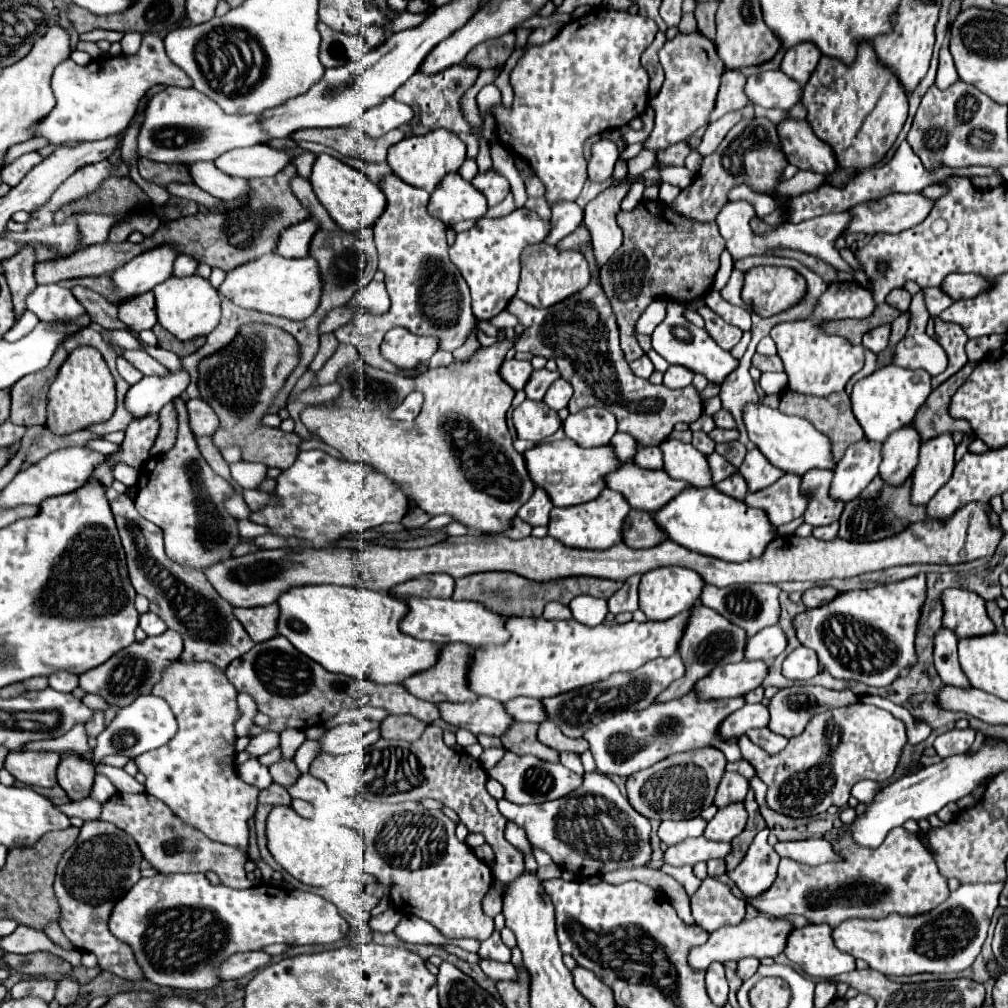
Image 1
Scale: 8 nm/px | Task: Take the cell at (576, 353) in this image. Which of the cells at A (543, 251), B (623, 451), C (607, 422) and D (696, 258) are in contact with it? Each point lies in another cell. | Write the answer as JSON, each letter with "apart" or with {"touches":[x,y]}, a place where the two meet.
{"A":{"touches":[555,303]},"B":{"touches":[629,434]},"C":{"touches":[602,407]},"D":{"touches":[616,322]}}

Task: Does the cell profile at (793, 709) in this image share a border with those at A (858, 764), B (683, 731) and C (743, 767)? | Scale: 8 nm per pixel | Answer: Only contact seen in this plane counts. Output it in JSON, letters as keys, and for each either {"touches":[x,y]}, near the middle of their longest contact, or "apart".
{"A":{"touches":[823,712]},"B":"apart","C":"apart"}

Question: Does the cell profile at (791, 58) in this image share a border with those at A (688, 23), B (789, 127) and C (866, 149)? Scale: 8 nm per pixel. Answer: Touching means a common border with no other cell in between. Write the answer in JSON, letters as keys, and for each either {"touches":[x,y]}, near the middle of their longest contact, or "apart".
{"A":"apart","B":"apart","C":{"touches":[813,70]}}

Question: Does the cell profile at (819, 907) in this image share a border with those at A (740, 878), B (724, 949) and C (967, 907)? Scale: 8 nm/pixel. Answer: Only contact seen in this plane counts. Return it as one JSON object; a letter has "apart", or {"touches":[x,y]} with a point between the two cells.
{"A":{"touches":[770,884]},"B":{"touches":[772,916]},"C":{"touches":[893,913]}}

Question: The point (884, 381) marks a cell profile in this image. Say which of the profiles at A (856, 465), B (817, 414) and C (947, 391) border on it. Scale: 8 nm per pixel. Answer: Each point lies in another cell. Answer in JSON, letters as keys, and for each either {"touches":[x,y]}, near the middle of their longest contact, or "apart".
{"A":{"touches":[873,440]},"B":{"touches":[855,416]},"C":{"touches":[922,405]}}

